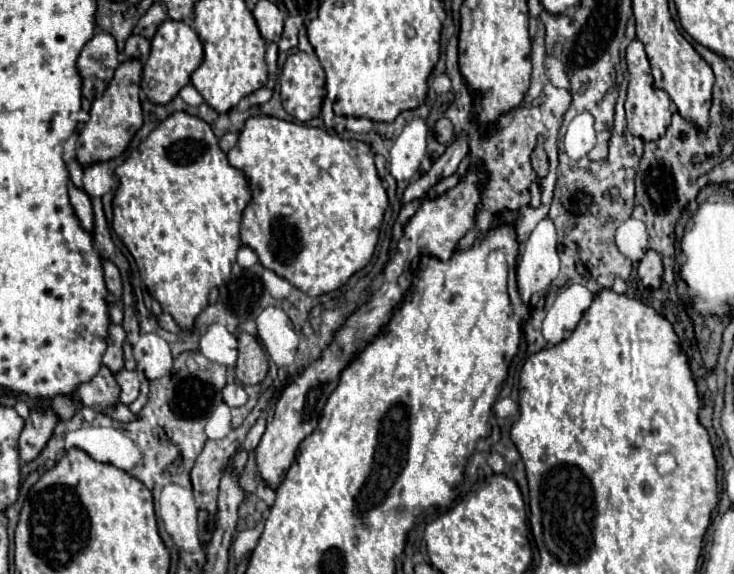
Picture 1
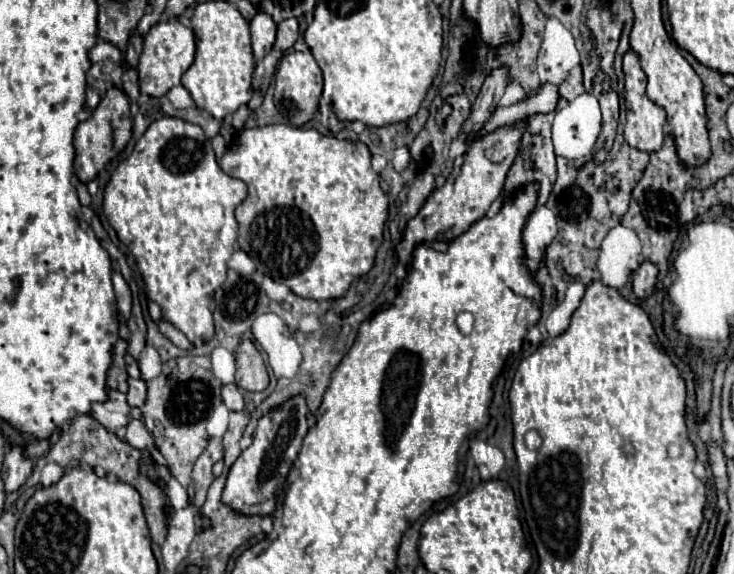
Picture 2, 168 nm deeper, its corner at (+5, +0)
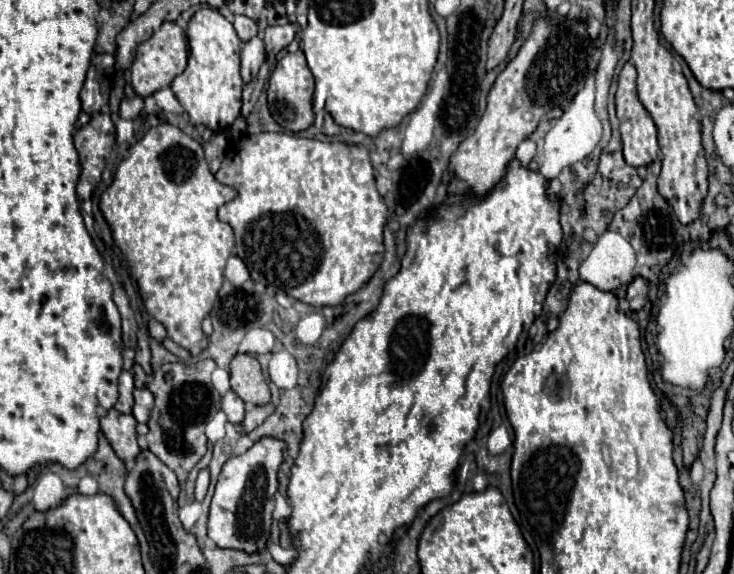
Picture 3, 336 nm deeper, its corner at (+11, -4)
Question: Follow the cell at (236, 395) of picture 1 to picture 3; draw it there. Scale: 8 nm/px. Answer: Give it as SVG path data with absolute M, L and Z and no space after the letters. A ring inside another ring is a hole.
M227 392L221 400L221 410L227 414L227 420L233 424L239 424L245 416L245 402L235 394L235 392Z

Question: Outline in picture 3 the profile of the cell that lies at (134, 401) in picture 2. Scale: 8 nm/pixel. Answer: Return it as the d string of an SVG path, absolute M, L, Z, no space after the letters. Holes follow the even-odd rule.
M139 388L133 392L135 404L133 404L133 416L137 422L147 422L149 412L153 408L153 394L147 388Z

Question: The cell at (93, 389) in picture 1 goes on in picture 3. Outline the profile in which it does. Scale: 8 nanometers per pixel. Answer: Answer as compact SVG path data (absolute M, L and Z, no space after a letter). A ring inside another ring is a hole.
M111 408L103 418L101 418L101 430L105 438L109 440L111 448L115 454L123 460L129 462L137 452L141 450L135 438L135 418L131 414L123 414L115 408Z

